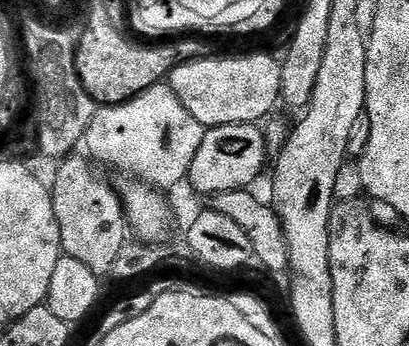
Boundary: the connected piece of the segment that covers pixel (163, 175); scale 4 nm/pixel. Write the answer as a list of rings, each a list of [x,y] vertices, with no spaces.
[[[163,83],[153,85],[123,105],[98,107],[87,127],[84,148],[99,166],[119,169],[127,173],[127,178],[167,191],[189,178],[192,159],[196,159],[196,151],[200,151],[205,134],[206,129],[188,115],[184,103],[176,99],[169,84]]]

